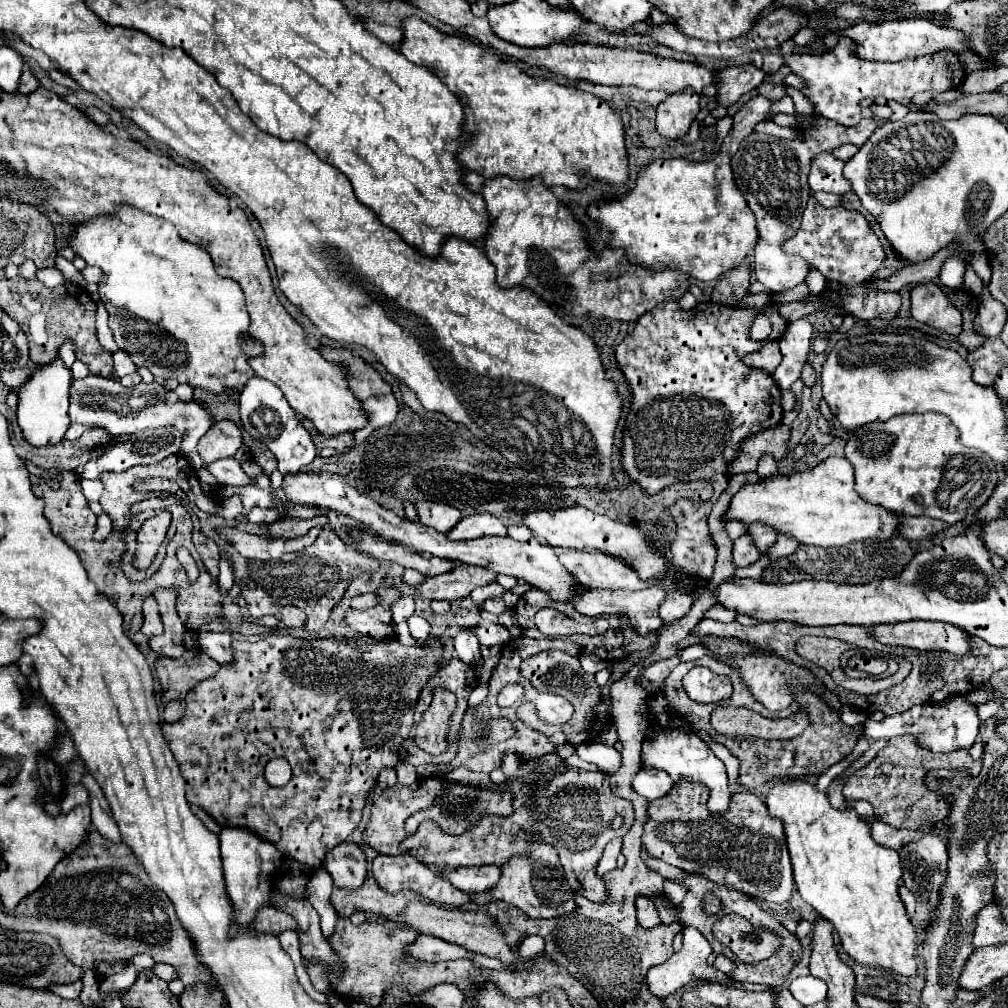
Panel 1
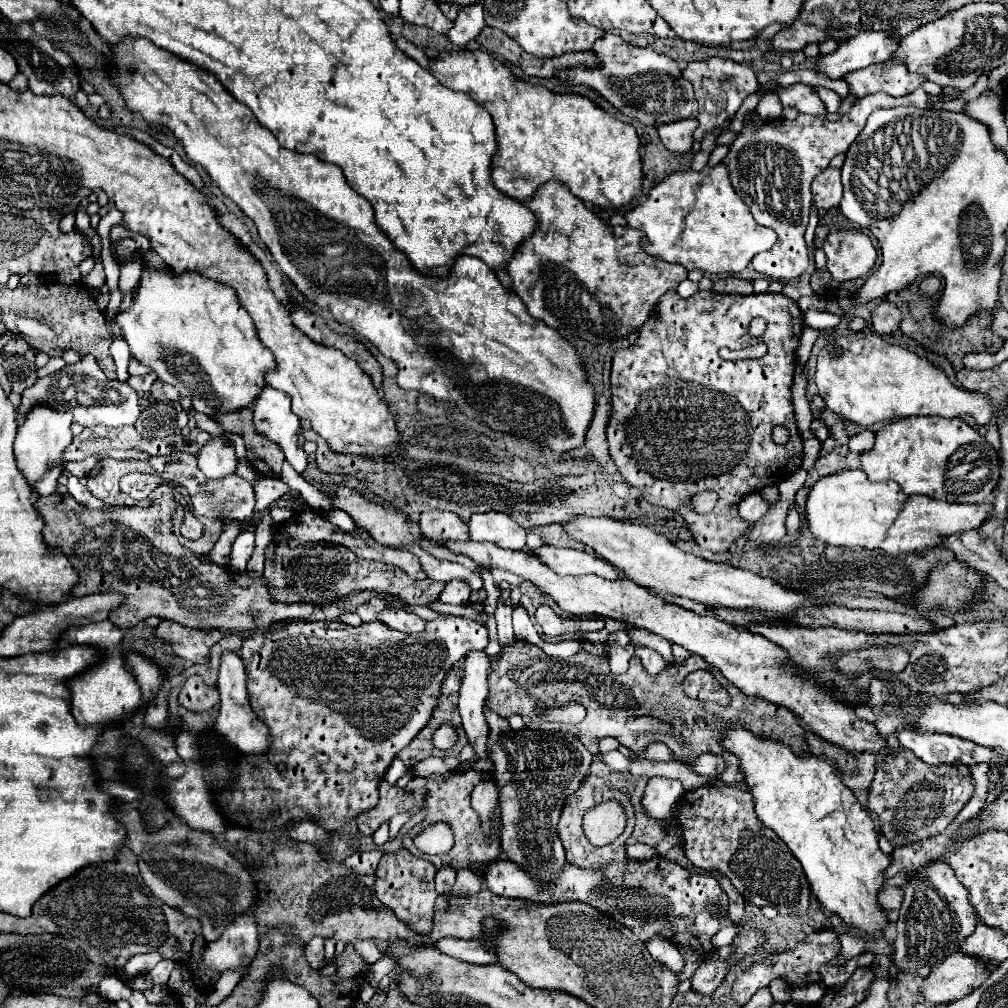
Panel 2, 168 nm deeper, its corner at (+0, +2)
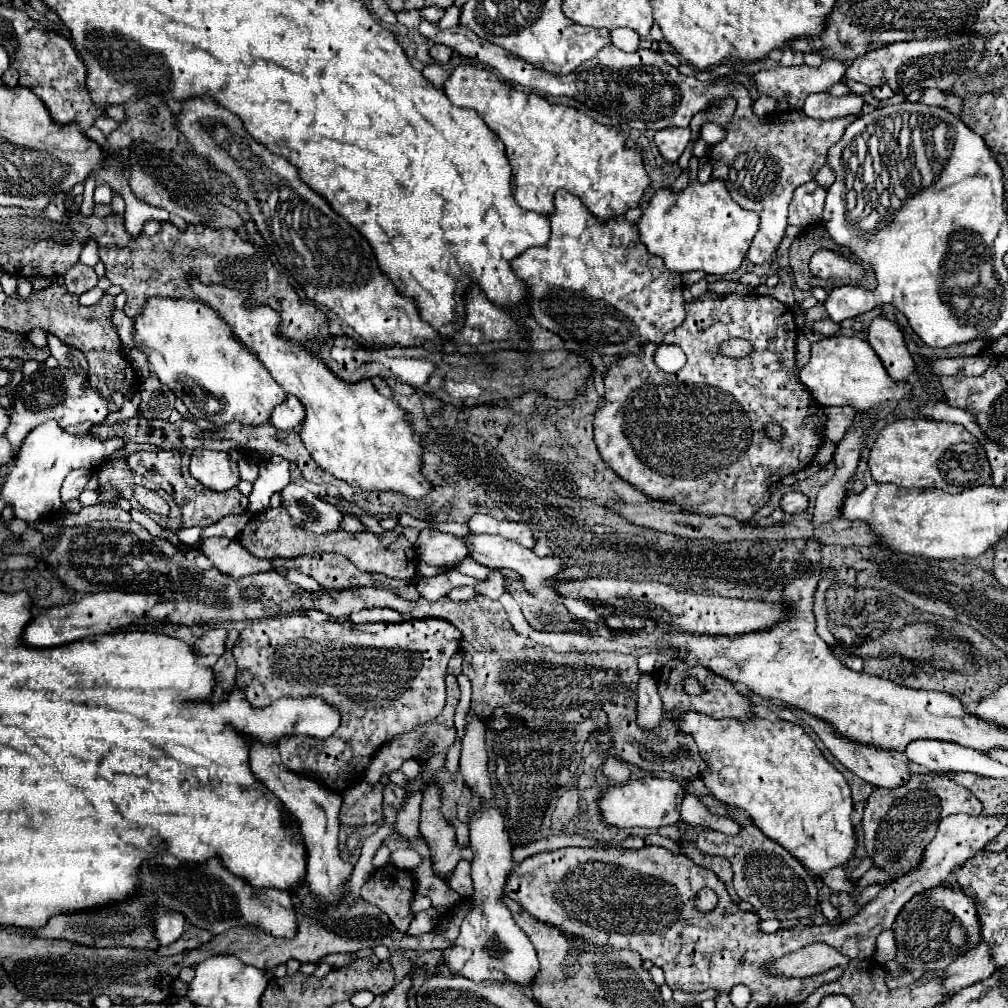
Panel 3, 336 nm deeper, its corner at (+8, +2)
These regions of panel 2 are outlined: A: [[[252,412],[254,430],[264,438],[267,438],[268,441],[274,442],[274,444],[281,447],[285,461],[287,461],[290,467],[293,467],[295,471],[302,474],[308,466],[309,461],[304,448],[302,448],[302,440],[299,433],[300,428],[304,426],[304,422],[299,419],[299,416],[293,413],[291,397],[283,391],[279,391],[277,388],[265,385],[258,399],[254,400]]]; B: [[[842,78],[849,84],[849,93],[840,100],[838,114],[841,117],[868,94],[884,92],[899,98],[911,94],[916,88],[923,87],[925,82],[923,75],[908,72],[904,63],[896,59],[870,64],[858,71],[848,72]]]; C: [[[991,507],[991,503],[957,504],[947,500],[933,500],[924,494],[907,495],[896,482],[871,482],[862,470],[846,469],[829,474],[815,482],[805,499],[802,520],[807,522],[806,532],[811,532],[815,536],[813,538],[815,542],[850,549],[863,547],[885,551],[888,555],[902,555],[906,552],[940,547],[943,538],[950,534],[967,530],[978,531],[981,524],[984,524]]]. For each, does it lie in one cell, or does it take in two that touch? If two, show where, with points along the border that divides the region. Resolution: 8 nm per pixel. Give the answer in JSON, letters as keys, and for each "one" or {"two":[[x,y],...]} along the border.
{"A":"one","B":"one","C":"one"}

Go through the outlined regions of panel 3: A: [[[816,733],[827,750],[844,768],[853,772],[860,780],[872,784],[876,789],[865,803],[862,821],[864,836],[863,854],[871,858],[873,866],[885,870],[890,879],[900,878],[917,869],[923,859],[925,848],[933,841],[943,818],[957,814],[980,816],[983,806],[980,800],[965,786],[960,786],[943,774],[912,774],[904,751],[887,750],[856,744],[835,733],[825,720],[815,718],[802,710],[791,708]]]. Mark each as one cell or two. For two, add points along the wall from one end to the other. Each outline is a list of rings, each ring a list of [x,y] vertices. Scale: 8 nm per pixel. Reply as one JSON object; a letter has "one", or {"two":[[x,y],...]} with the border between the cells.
{"A":{"two":[[911,773],[908,780],[899,787],[876,788]]}}

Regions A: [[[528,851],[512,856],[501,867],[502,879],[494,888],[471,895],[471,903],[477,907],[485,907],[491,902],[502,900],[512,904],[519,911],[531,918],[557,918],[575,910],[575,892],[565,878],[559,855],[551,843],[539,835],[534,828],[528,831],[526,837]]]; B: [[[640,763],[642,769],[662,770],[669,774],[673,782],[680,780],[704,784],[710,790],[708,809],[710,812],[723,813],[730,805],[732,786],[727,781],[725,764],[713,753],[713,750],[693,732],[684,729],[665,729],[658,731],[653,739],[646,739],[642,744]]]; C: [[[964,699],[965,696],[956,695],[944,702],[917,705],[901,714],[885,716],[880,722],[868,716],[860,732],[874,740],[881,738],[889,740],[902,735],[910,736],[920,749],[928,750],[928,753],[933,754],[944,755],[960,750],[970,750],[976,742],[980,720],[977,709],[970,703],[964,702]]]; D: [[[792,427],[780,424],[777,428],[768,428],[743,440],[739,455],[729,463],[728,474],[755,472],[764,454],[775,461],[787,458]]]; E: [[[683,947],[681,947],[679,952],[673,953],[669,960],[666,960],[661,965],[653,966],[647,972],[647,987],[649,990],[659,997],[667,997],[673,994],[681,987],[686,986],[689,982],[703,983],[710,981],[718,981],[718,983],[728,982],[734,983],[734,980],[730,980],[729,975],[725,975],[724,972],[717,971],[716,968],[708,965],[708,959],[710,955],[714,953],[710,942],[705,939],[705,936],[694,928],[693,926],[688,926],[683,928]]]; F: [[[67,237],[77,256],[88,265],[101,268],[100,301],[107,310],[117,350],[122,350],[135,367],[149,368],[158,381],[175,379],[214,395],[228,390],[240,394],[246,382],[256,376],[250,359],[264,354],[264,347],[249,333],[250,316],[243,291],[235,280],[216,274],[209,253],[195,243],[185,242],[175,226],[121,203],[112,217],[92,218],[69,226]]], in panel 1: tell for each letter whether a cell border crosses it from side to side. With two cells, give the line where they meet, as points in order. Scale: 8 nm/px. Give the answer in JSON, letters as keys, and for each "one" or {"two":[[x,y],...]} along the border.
{"A":"one","B":"one","C":"one","D":"one","E":"one","F":"one"}

